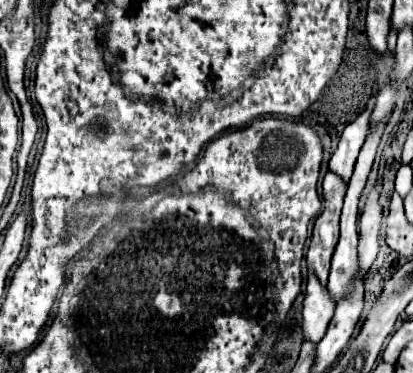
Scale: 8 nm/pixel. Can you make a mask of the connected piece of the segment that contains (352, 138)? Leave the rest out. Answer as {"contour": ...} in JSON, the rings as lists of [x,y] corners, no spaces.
{"contour":[[[376,95],[368,101],[366,109],[358,115],[358,119],[354,123],[346,125],[346,129],[344,129],[344,133],[340,137],[340,143],[338,143],[332,159],[330,159],[330,171],[336,173],[346,183],[352,177],[352,169],[354,169],[356,157],[358,157],[362,145],[364,145],[366,129],[368,129],[368,111],[372,111],[374,99],[376,99]]]}

